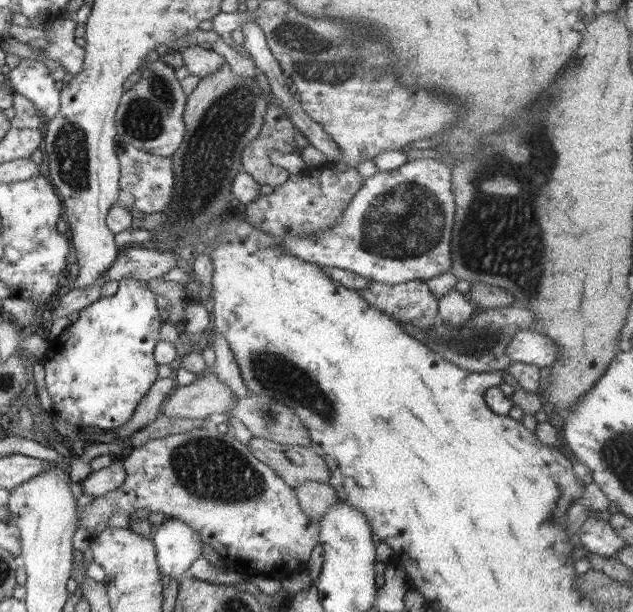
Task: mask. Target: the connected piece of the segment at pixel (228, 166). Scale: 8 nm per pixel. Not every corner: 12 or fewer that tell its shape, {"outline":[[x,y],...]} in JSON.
{"outline":[[226,62],[201,78],[172,156],[168,250],[234,205],[267,103]]}

